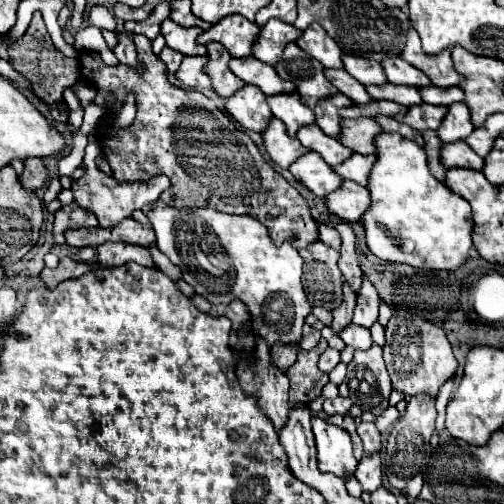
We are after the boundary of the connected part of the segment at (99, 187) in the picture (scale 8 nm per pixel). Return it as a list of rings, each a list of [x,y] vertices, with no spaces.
[[[86,155],[86,161],[88,165],[88,171],[84,177],[72,181],[72,193],[74,193],[74,201],[76,205],[80,205],[82,209],[88,209],[90,213],[96,215],[100,227],[114,227],[118,225],[122,219],[130,217],[132,211],[136,209],[142,209],[144,205],[148,203],[154,203],[162,191],[166,191],[170,187],[170,179],[160,175],[160,177],[152,177],[150,181],[138,181],[138,183],[118,183],[112,175],[106,175],[102,173],[92,161],[88,161],[88,155]]]

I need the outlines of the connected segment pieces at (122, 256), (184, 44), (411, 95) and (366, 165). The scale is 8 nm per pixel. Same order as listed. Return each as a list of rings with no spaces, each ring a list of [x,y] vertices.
[[[104,243],[96,247],[98,261],[104,267],[114,267],[114,265],[124,265],[130,261],[136,261],[144,267],[152,267],[152,257],[146,247],[140,245],[124,245],[124,243]]]
[[[166,19],[162,23],[162,35],[166,39],[166,45],[180,51],[182,55],[206,55],[208,49],[200,43],[196,43],[198,35],[202,33],[200,27],[182,27],[174,23],[172,19]]]
[[[392,83],[382,85],[382,87],[372,85],[372,87],[368,87],[368,93],[372,93],[374,99],[390,99],[405,107],[419,105],[423,102],[420,91],[416,87],[398,87]]]
[[[354,153],[348,161],[336,165],[334,171],[338,175],[342,175],[344,179],[356,181],[358,185],[368,185],[368,175],[370,175],[374,163],[376,163],[376,155],[360,155],[360,153]]]

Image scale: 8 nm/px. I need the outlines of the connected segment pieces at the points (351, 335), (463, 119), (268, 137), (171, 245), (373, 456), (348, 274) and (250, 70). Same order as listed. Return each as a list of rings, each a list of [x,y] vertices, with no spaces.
[[[350,323],[348,327],[344,327],[340,331],[340,339],[354,347],[354,349],[368,349],[372,345],[372,337],[370,337],[370,329],[362,327],[362,325],[356,325],[356,323]]]
[[[464,103],[450,105],[448,117],[444,117],[444,125],[440,125],[438,133],[444,143],[462,141],[468,137],[468,133],[474,131],[474,125],[470,121],[470,109]]]
[[[278,119],[270,121],[270,127],[262,133],[262,137],[264,137],[264,145],[266,145],[270,159],[282,169],[288,169],[302,155],[310,153],[310,149],[304,147],[298,139],[288,137],[286,125]]]
[[[156,207],[148,211],[148,219],[156,231],[158,249],[168,255],[168,259],[180,267],[182,279],[194,287],[196,293],[206,297],[210,303],[230,303],[234,297],[246,303],[256,323],[256,333],[268,341],[272,347],[276,341],[298,343],[302,325],[306,315],[310,313],[310,305],[302,287],[302,257],[298,251],[284,243],[284,247],[276,247],[268,235],[268,229],[250,215],[228,215],[216,209],[178,209],[178,207]]]
[[[378,451],[362,457],[362,461],[356,467],[356,477],[358,477],[362,489],[368,493],[372,493],[374,489],[380,487],[380,483],[382,483],[382,461],[380,461]]]
[[[338,223],[336,231],[342,237],[342,247],[340,247],[340,259],[338,259],[338,267],[344,275],[344,279],[350,283],[350,287],[354,289],[354,293],[358,293],[360,289],[360,277],[362,271],[358,267],[358,257],[356,257],[356,235],[352,231],[352,227],[348,223]]]
[[[256,57],[232,59],[230,69],[244,83],[260,87],[264,95],[280,95],[280,93],[294,93],[296,91],[296,85],[292,85],[292,81],[284,81],[272,65],[258,61]]]

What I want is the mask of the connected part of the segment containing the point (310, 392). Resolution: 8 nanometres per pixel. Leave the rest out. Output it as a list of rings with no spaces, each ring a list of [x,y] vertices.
[[[321,338],[316,348],[311,351],[298,351],[298,361],[286,371],[290,379],[290,401],[304,401],[312,403],[320,391],[329,382],[328,374],[318,368],[320,353],[327,349],[328,343]]]

